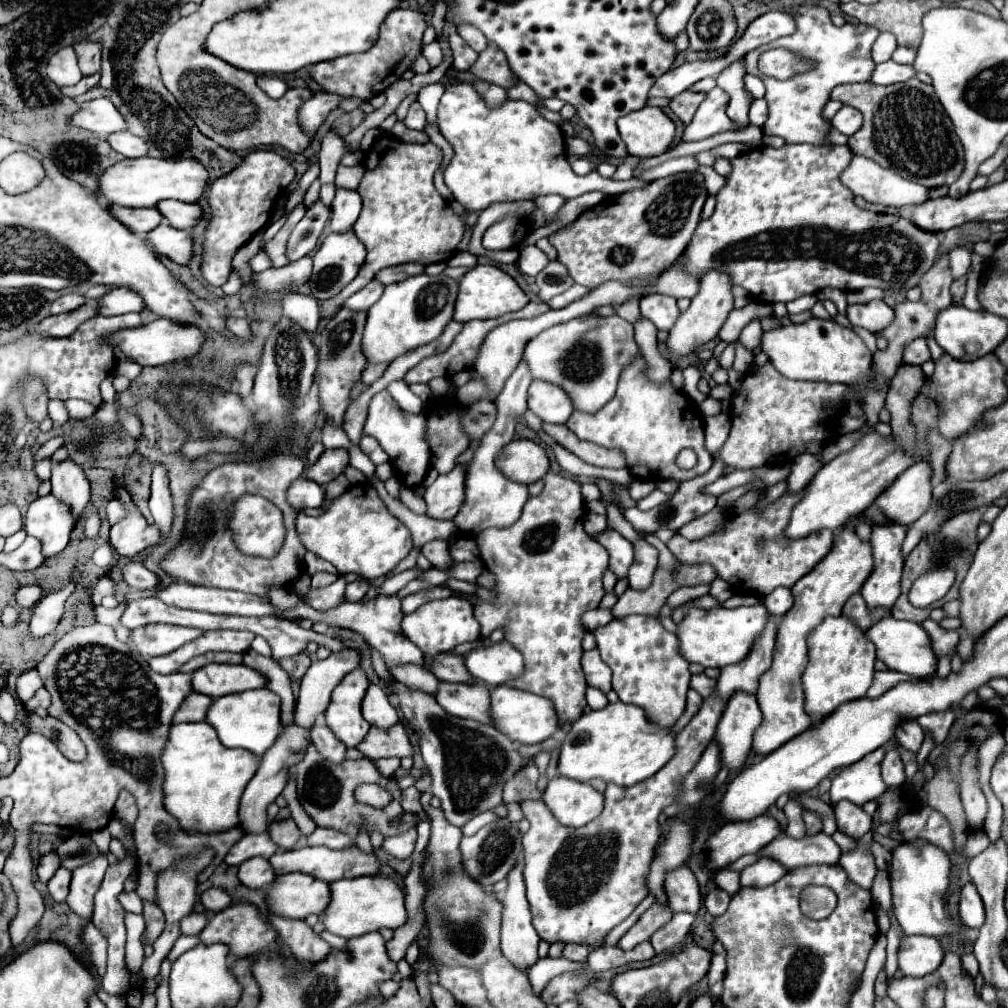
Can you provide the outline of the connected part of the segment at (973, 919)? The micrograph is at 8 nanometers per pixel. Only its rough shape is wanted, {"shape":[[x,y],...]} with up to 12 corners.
{"shape":[[973,882],[961,886],[959,918],[967,928],[985,922]]}

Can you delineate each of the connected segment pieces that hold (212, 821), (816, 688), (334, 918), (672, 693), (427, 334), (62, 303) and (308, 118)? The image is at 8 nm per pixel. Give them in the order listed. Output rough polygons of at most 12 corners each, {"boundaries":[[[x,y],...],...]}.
{"boundaries":[[[205,724],[161,752],[167,812],[185,832],[239,824],[258,766]],[[849,616],[809,638],[805,710],[817,724],[871,686],[875,646]],[[391,878],[329,884],[319,914],[349,940],[407,920],[405,894]],[[655,616],[595,632],[621,702],[671,728],[689,662]],[[417,274],[369,308],[363,352],[391,362],[439,338],[459,280]],[[65,294],[51,306],[51,314],[65,314],[85,304],[79,294]],[[315,92],[299,108],[301,128],[315,136],[343,96]]]}

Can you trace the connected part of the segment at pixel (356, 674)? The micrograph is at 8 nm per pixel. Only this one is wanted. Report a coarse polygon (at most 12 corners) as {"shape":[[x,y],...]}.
{"shape":[[361,668],[333,690],[327,726],[345,746],[369,732],[361,702],[369,680]]}

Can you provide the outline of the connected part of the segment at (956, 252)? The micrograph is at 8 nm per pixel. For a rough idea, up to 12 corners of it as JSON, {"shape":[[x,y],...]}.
{"shape":[[963,246],[951,250],[953,276],[969,272],[971,252]]}

